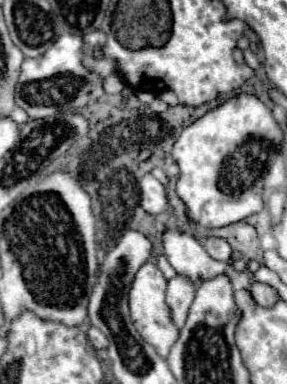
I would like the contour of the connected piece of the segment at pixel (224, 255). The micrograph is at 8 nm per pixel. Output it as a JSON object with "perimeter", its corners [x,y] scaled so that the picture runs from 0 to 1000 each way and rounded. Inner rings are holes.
{"perimeter":[[[728,615],[714,630],[707,630],[714,651],[728,656],[728,667],[742,667],[749,677],[798,677],[805,672],[805,641],[777,625],[777,620],[756,620],[756,615]]]}

